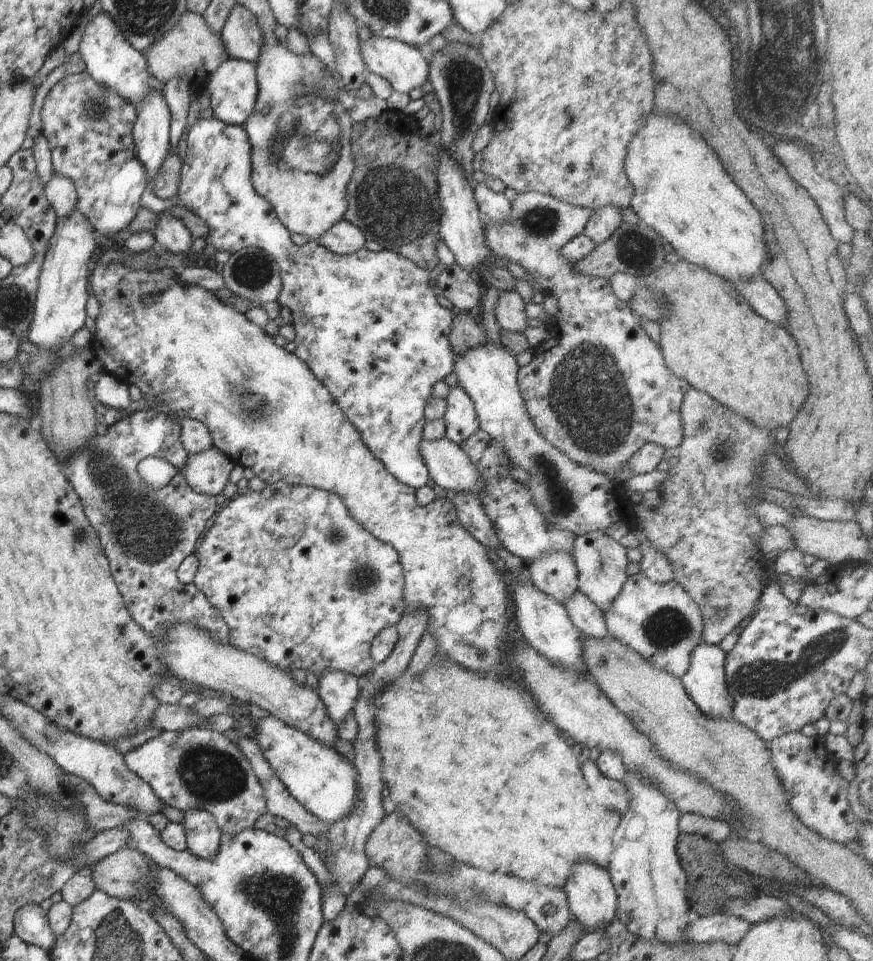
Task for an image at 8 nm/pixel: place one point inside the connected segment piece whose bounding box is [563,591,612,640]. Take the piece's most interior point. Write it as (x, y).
(585, 615)

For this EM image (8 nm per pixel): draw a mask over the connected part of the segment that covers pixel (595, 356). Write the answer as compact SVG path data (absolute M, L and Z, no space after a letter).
M538 192L518 193L518 196L511 200L512 202L512 214L506 222L492 222L488 221L484 226L484 242L486 246L494 252L495 258L508 260L510 263L516 263L520 265L530 276L536 285L541 287L541 290L547 295L554 296L558 300L558 312L548 319L545 323L546 331L548 331L548 340L538 344L532 353L534 359L530 364L519 368L517 374L519 390L526 404L528 415L534 424L534 427L538 430L539 434L544 436L545 440L548 440L555 448L558 448L565 456L568 456L570 460L576 462L576 464L582 467L590 467L592 471L606 475L609 479L616 478L616 474L620 472L620 468L624 468L627 465L628 460L640 449L644 444L652 443L662 446L667 449L678 449L683 440L683 429L681 420L681 405L684 400L684 394L691 389L686 380L681 380L678 376L675 376L670 372L664 363L663 353L659 344L652 341L646 334L645 330L639 323L639 320L635 317L628 303L619 300L612 291L611 284L608 279L605 278L592 278L592 276L582 276L582 274L574 274L571 271L575 264L570 264L566 258L562 258L560 254L560 248L576 238L576 236L584 233L584 228L592 216L592 210L590 208L583 208L578 206L572 206L554 198L554 196L547 196L539 194Z

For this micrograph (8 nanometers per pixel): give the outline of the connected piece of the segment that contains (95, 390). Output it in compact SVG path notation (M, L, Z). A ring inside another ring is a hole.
M102 371L98 382L91 385L91 397L105 407L126 413L132 402L129 396L129 387L118 376Z

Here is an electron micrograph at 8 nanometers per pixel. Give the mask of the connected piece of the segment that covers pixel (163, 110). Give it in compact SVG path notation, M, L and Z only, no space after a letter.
M158 90L152 92L140 102L132 135L138 160L146 168L148 183L154 180L170 151L170 110Z

